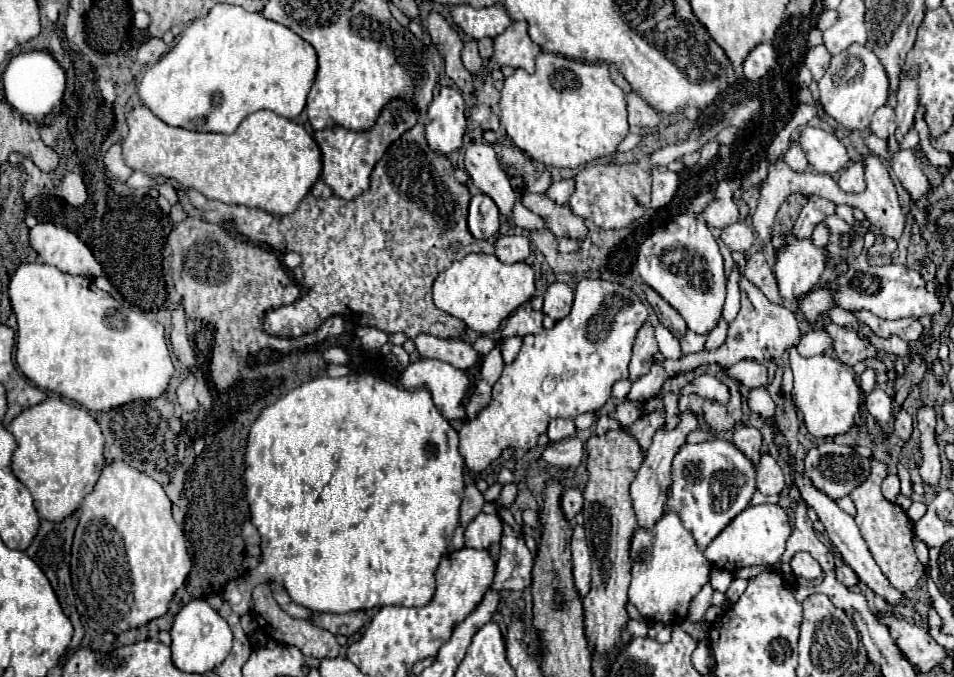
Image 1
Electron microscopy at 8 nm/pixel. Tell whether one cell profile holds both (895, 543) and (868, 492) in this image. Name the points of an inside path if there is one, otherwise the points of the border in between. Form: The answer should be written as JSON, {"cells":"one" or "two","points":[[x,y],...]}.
{"cells":"one","points":[[887,517]]}

